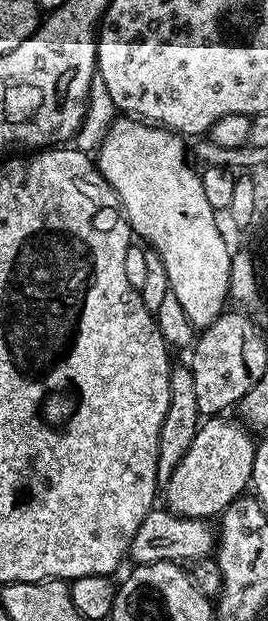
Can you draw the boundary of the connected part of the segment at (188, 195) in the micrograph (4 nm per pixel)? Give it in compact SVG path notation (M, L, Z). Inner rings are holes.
M138 117L116 118L102 136L103 144L99 147L99 155L97 154L97 166L105 181L109 181L109 185L117 193L119 205L123 208L132 232L138 238L140 235L144 239L142 242L161 257L171 292L177 297L177 301L181 301L181 309L185 309L185 315L196 329L202 329L217 321L217 317L228 306L233 251L232 248L227 248L227 243L219 232L219 223L215 220L218 219L217 212L211 208L209 201L205 201L205 189L201 185L199 171L187 164L189 151L183 148L183 137L182 134L168 131L166 127Z

